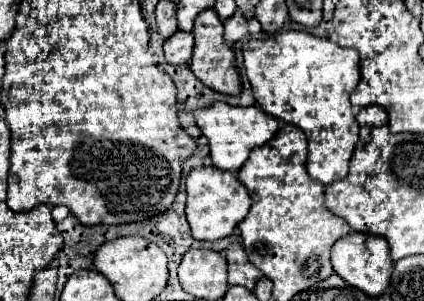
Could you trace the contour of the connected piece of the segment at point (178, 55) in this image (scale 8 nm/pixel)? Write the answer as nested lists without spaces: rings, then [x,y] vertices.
[[[176,32],[164,42],[164,54],[170,64],[188,64],[194,50],[194,36],[188,32]]]

